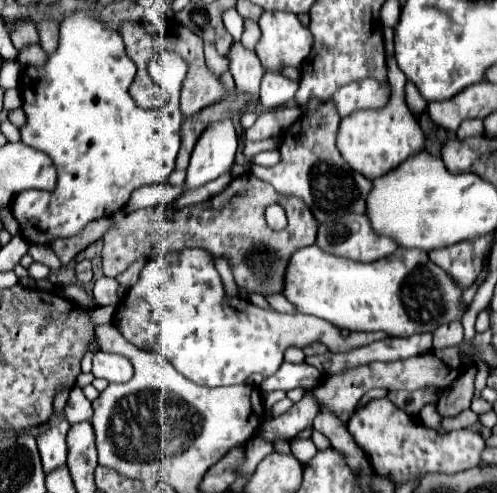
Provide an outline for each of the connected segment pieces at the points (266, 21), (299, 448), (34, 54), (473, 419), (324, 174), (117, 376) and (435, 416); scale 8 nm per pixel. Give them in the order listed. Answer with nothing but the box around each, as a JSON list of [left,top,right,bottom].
[[257,12,313,72],[291,438,317,464],[17,44,47,66],[443,410,479,432],[251,102,373,224],[93,352,133,382],[419,404,445,434]]

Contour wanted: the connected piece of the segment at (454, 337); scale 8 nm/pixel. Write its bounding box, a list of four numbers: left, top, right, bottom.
[433,322,463,348]

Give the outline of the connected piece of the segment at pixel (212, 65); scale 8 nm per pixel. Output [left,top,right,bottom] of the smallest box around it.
[205,42,229,74]

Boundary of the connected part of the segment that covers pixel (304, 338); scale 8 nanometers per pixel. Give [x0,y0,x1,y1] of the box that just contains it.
[115,248,353,386]

